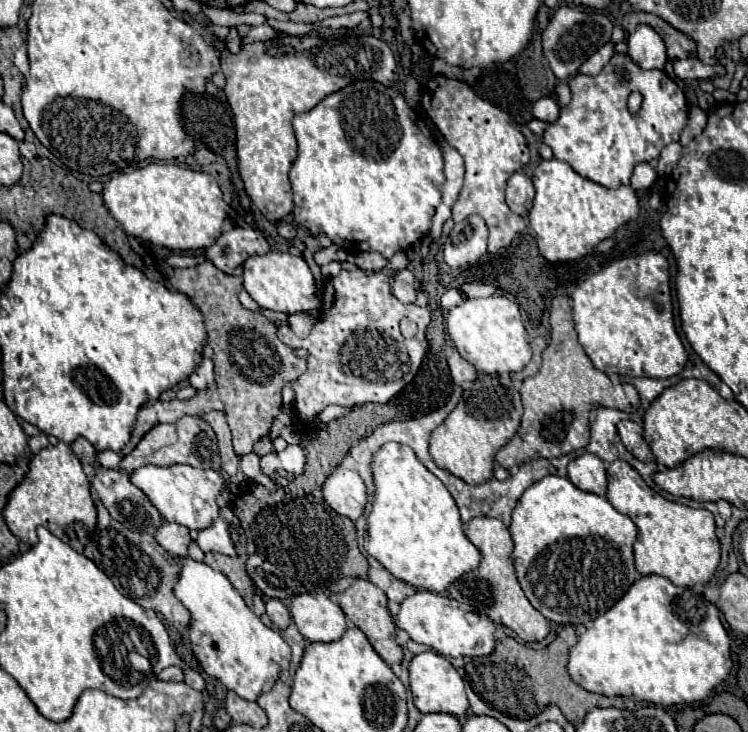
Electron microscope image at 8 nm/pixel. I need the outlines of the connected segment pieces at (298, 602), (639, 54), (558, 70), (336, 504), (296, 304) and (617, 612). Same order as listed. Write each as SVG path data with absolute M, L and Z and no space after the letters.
M298 594L290 602L290 614L308 642L334 642L346 630L342 608L326 594Z
M640 24L628 36L628 54L644 70L662 70L668 62L664 40L660 40L658 32L646 24Z
M564 4L554 12L552 20L548 22L542 34L544 56L550 62L550 68L556 74L556 78L568 80L598 48L602 48L610 40L610 36L612 36L612 22L604 14L598 14L594 10L578 10Z
M338 466L324 480L320 490L322 490L322 498L336 514L348 516L352 522L362 516L366 504L366 486L356 472Z
M266 252L264 256L248 256L248 260L244 262L242 278L244 290L260 308L270 308L286 314L310 312L312 316L320 316L320 300L316 296L314 276L304 258L296 258L288 252Z
M642 576L628 592L604 614L600 614L578 644L570 648L568 672L584 690L604 696L636 696L656 706L690 704L704 700L732 668L730 638L720 622L718 608L694 588L674 586L664 576Z

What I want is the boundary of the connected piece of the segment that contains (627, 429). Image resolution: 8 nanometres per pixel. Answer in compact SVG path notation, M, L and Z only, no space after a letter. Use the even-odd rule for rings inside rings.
M622 420L618 424L618 434L620 434L620 440L622 444L640 460L640 462L650 462L654 460L648 444L644 442L642 438L642 426L632 422L632 420Z

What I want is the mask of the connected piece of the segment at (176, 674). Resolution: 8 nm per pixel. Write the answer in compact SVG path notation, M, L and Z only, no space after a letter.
M168 666L158 674L158 678L164 682L184 682L184 670L180 666Z

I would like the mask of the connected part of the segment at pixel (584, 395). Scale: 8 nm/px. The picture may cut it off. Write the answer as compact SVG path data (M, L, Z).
M556 296L550 304L550 344L542 352L538 374L522 382L520 396L524 406L520 428L516 436L496 452L496 462L506 470L534 458L556 458L584 448L590 440L590 408L608 406L631 414L640 406L640 397L634 386L612 384L604 372L592 366L574 332L572 310L566 296Z

